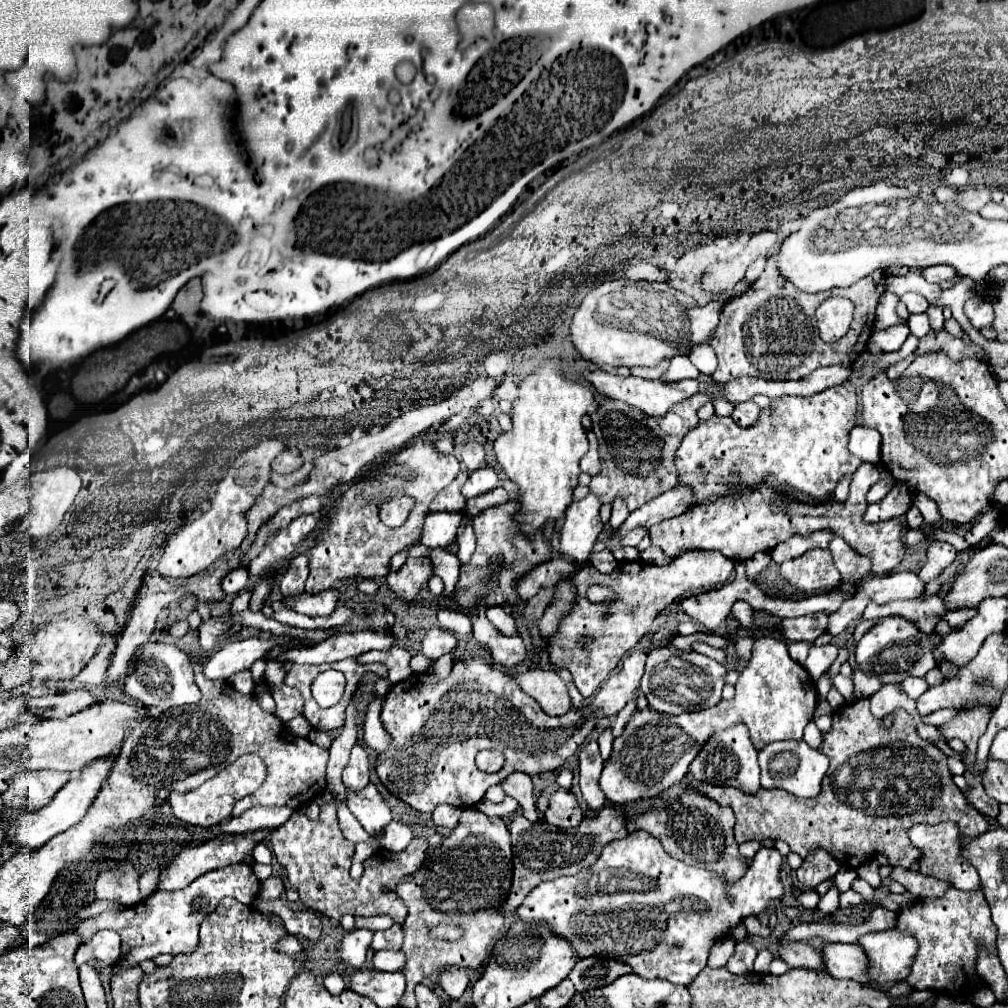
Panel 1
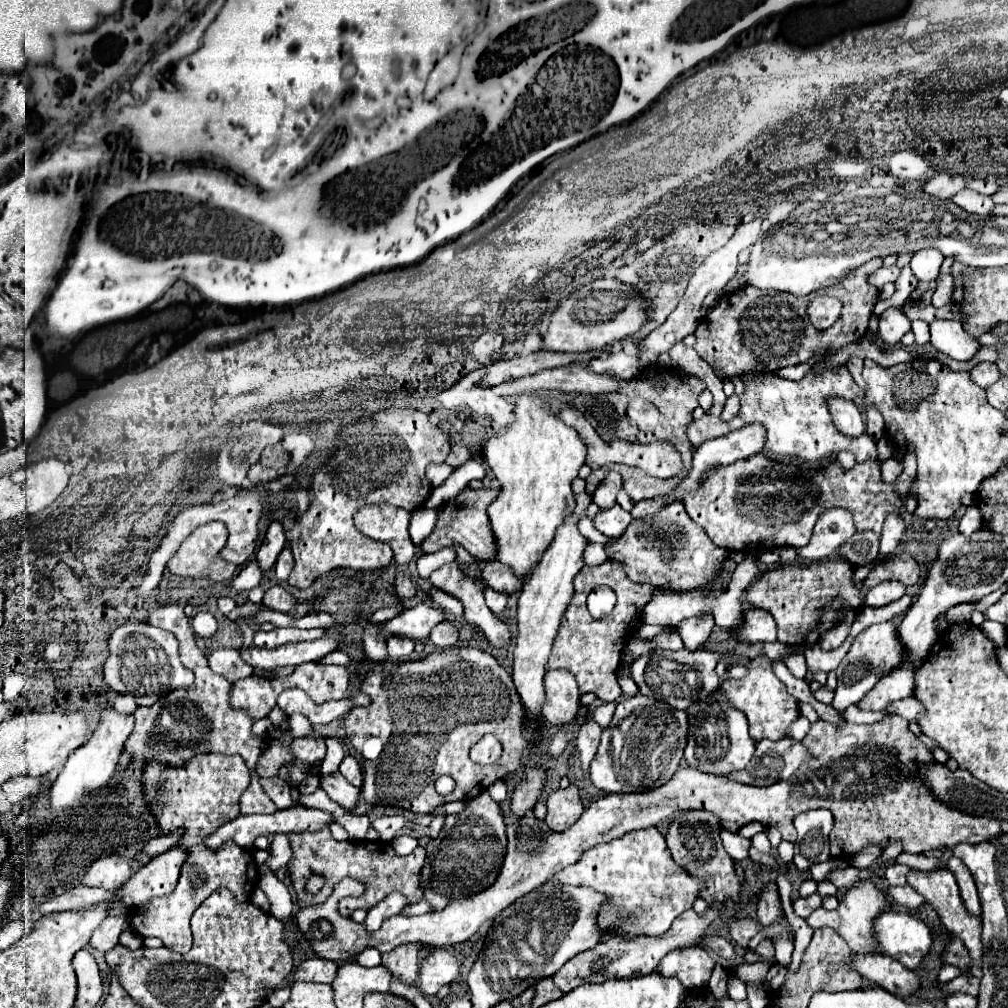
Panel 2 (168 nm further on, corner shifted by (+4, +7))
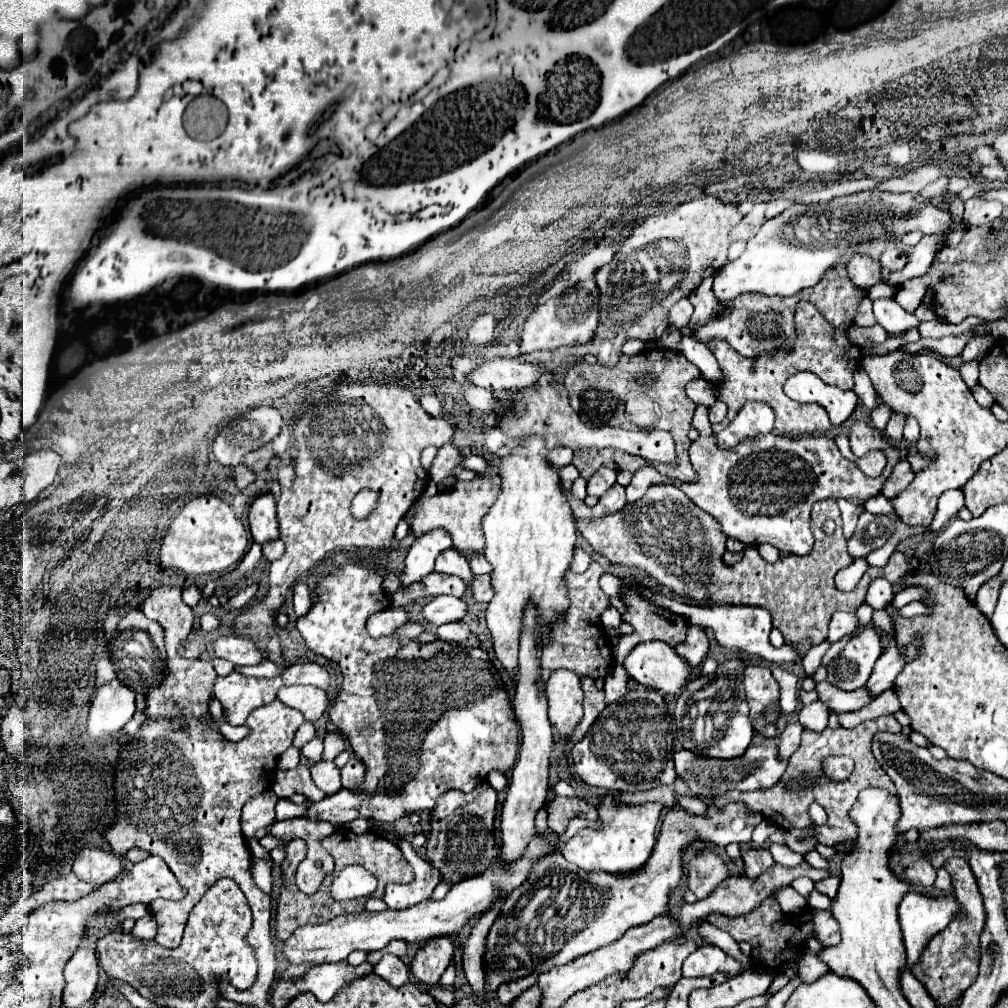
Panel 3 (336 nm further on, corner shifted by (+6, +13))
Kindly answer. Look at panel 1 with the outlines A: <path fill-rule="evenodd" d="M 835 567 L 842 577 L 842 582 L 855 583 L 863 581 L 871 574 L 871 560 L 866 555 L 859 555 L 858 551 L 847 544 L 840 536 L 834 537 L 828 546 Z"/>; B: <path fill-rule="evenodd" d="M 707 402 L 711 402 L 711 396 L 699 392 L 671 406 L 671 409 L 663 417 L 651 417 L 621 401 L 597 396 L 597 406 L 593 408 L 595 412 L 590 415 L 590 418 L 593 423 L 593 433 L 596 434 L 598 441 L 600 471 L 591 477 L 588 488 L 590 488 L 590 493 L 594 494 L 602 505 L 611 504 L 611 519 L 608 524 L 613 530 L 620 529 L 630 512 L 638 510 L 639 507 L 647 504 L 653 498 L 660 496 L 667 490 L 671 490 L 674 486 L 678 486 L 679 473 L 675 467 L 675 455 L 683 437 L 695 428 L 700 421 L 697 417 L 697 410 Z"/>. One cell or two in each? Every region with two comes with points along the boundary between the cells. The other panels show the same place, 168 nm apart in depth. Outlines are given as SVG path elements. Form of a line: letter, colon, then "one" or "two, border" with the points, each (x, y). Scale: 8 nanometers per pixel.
A: one
B: two, border (611, 505), (612, 501), (619, 495), (630, 511)

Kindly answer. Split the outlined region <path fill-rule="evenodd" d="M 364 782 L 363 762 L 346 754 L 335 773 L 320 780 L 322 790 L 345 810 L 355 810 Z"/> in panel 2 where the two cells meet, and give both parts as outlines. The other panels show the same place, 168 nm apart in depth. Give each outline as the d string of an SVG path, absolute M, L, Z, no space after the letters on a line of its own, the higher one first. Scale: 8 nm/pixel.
M346 754L338 770L350 785L362 788L364 782L363 762L358 761L353 755Z
M339 770L322 778L320 786L333 801L339 803L339 806L345 810L355 810L359 805L362 788L350 785Z

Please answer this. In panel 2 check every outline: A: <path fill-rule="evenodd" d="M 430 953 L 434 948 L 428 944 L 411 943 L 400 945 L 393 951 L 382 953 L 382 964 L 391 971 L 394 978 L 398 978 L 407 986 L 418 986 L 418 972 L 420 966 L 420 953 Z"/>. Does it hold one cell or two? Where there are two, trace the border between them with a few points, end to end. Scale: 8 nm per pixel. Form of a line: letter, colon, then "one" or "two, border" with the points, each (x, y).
A: one

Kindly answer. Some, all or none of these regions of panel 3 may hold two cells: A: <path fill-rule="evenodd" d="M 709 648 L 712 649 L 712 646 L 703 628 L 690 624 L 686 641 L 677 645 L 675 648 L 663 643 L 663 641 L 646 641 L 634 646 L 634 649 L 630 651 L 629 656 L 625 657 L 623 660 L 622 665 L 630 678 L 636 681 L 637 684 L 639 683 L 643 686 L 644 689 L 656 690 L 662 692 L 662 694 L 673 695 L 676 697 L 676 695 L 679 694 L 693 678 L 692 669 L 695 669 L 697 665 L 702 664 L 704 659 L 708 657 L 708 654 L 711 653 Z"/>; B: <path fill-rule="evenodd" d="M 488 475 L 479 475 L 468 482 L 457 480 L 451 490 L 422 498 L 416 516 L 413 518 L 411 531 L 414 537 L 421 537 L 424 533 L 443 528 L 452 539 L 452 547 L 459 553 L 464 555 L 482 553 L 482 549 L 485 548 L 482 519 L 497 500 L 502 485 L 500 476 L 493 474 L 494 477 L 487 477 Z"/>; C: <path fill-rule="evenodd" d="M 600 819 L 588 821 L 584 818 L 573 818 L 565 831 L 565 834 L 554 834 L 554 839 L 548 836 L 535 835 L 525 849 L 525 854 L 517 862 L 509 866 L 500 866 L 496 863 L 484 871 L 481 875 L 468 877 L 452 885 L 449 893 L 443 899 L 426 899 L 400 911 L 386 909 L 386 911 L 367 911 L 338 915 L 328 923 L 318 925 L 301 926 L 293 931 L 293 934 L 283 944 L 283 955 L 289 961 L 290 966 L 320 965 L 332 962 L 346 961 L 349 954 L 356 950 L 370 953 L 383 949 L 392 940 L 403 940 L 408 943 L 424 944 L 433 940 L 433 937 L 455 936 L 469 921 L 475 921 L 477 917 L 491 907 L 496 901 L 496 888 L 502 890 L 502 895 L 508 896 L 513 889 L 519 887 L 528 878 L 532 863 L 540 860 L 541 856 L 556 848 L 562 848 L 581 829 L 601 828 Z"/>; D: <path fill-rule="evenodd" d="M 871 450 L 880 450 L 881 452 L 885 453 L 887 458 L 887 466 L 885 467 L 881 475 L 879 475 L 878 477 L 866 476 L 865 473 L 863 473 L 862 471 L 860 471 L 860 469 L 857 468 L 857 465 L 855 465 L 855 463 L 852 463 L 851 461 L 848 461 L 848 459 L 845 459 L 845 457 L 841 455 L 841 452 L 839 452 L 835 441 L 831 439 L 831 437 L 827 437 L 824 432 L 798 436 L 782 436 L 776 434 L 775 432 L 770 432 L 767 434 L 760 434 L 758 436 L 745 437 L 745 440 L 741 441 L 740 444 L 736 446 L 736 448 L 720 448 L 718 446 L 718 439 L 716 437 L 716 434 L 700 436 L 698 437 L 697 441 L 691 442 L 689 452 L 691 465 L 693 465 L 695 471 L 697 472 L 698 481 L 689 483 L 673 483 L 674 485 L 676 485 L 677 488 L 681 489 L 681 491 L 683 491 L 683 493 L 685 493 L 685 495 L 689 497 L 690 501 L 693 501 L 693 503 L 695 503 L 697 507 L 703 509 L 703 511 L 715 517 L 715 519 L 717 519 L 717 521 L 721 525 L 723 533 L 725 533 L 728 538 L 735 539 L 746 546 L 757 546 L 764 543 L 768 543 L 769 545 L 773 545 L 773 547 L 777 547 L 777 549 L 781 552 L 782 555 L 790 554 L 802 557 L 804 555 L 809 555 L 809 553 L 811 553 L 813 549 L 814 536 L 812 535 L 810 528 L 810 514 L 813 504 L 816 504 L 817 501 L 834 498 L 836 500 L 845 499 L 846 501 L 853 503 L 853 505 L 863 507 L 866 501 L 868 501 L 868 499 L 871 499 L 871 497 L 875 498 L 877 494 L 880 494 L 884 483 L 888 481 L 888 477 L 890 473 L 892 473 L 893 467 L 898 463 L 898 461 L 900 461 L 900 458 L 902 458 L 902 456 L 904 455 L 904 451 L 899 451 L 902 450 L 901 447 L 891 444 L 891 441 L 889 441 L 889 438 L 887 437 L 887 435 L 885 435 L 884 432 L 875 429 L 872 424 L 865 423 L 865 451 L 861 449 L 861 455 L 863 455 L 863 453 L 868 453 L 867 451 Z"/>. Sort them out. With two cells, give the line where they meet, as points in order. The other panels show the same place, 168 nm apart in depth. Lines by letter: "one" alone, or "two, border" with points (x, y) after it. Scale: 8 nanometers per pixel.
A: two, border (675, 648), (674, 650), (692, 668)
B: one
C: one
D: one

